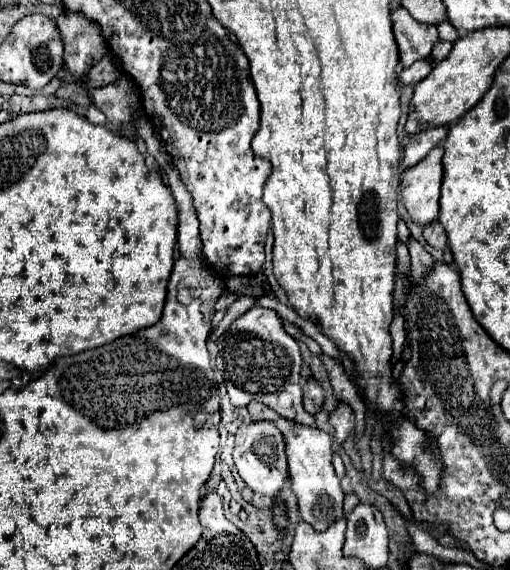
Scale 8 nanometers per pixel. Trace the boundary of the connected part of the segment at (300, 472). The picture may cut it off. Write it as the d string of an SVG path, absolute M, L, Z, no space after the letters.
M250 403L248 405L248 411L252 415L254 421L260 421L260 419L270 419L272 423L276 423L276 427L282 431L284 439L286 439L286 455L288 455L288 467L290 467L290 477L292 477L292 487L294 487L294 493L298 497L298 505L300 505L300 517L314 525L316 531L324 531L327 527L318 527L318 517L320 517L320 511L322 509L328 509L332 507L332 513L334 513L334 519L342 519L342 499L344 499L344 493L342 493L342 487L340 487L340 479L336 477L334 473L334 467L332 467L332 435L318 429L310 429L310 427L302 427L294 421L288 421L288 419L282 419L276 411L272 411L270 407L266 407L264 403Z

